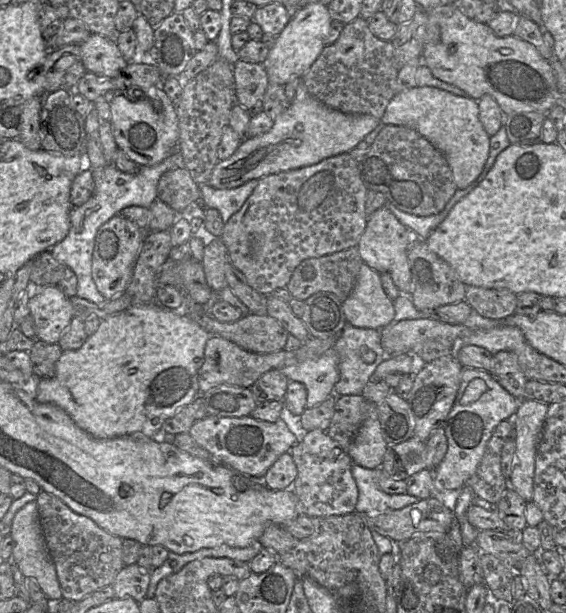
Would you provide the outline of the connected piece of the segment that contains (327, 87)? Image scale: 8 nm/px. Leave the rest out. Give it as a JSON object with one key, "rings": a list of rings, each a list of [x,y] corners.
{"rings":[[[359,16],[344,26],[335,43],[324,47],[310,69],[302,76],[302,81],[314,98],[335,110],[345,114],[368,114],[381,120],[390,100],[396,95],[399,69],[392,42],[376,37],[371,32],[368,21]]]}

